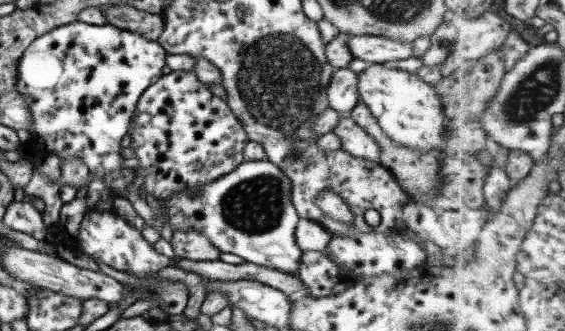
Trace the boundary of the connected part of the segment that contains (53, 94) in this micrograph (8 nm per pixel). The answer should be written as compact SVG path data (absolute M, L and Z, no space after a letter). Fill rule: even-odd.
M75 21L69 25L61 25L61 27L45 33L43 36L37 37L37 40L29 44L28 48L25 48L18 63L16 91L27 100L27 106L32 117L30 127L30 131L32 131L32 150L30 154L26 154L24 157L28 160L33 159L33 161L38 161L52 153L56 153L62 160L68 157L80 157L88 165L88 170L111 189L113 197L124 195L128 185L134 183L137 175L136 171L123 166L124 158L121 156L121 139L127 135L127 132L131 128L129 123L133 117L133 112L136 111L141 95L150 85L153 85L153 82L159 81L159 78L163 75L161 69L166 65L166 56L165 49L157 41L149 41L145 37L139 36L139 34L125 32L116 27L96 27L95 25L87 25L87 23L82 23L81 21Z

